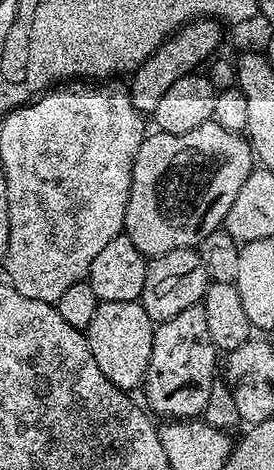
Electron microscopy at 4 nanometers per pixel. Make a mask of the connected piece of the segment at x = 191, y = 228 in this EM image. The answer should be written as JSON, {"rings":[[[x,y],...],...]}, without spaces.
{"rings":[[[203,123],[198,129],[190,129],[190,133],[177,135],[165,131],[145,134],[132,166],[123,234],[128,235],[146,257],[165,255],[178,249],[196,249],[210,233],[223,228],[226,213],[230,213],[230,205],[234,205],[234,197],[238,197],[238,189],[242,189],[253,170],[252,144],[241,132],[222,129],[217,123]]]}

